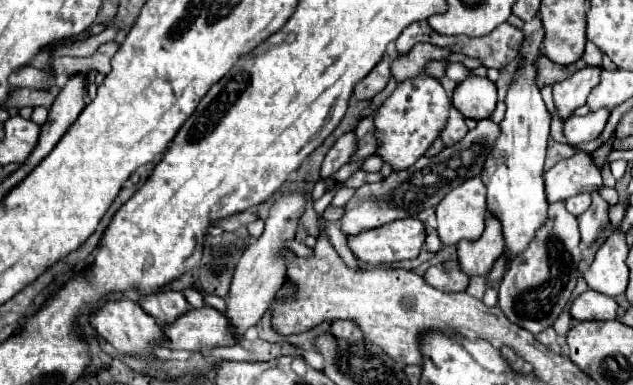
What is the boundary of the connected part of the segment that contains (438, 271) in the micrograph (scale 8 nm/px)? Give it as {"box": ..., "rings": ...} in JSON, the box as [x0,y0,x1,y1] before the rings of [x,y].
{"box":[423,261,469,293],"rings":[[[447,261],[447,263],[441,263],[441,265],[433,265],[425,271],[423,277],[431,287],[437,287],[439,291],[449,291],[449,293],[465,291],[467,283],[469,283],[465,273],[459,269],[457,261]]]}

